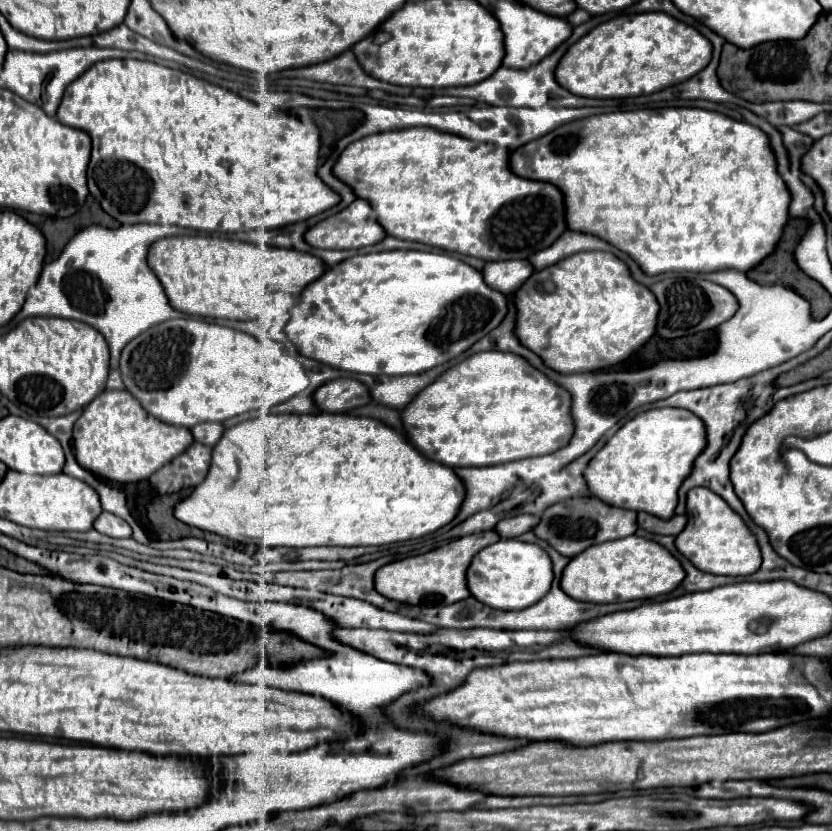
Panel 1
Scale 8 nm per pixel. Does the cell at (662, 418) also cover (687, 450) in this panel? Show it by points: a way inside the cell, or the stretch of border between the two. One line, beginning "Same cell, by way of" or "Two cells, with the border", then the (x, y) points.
Same cell, by way of (677, 431)

